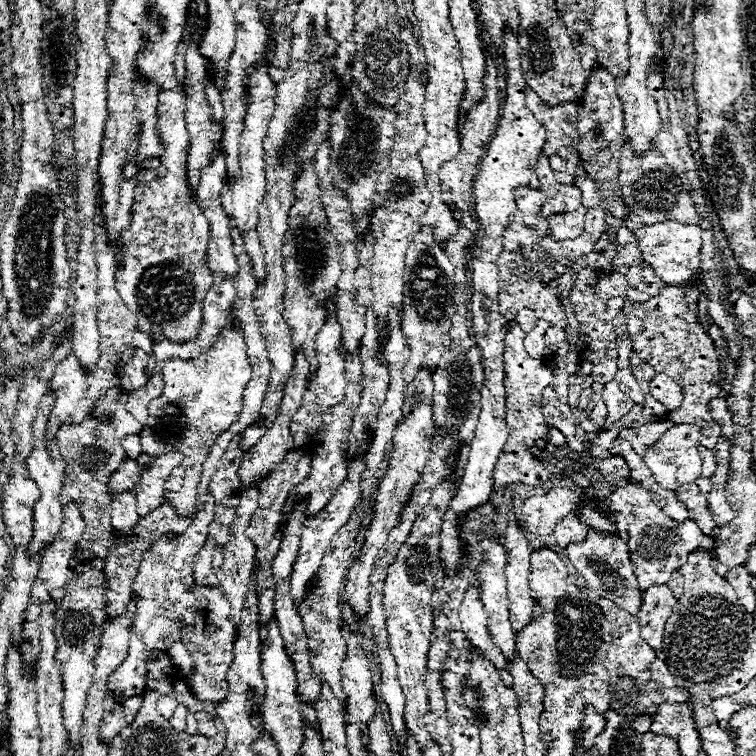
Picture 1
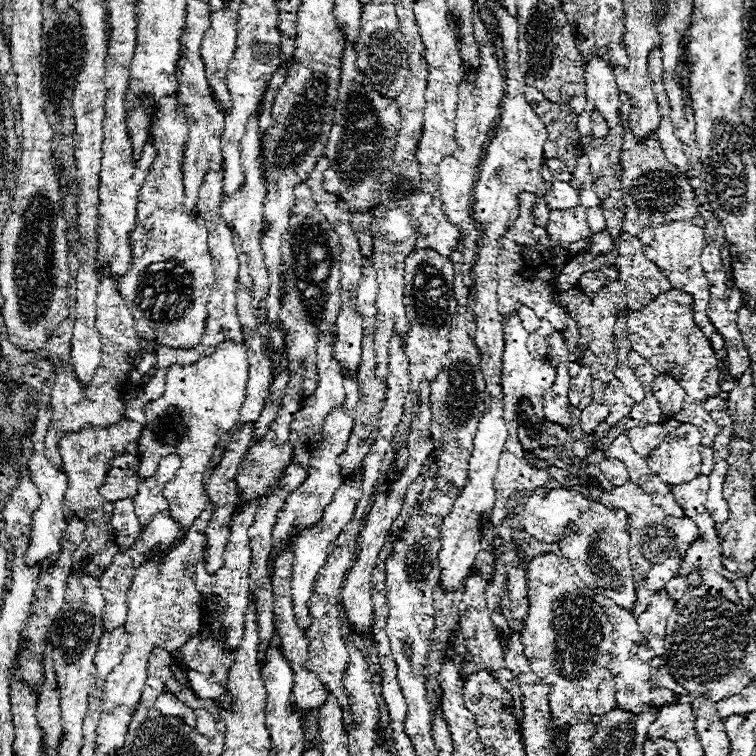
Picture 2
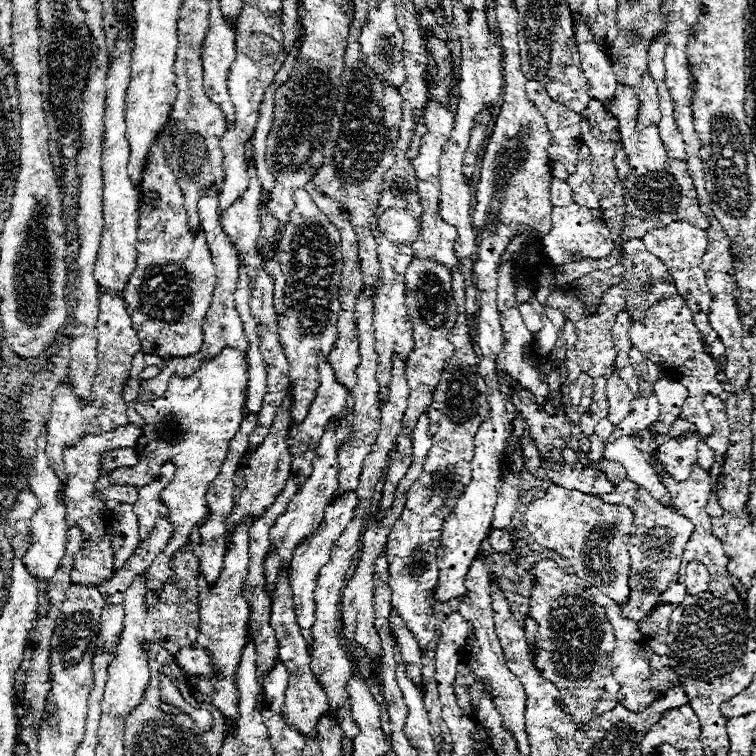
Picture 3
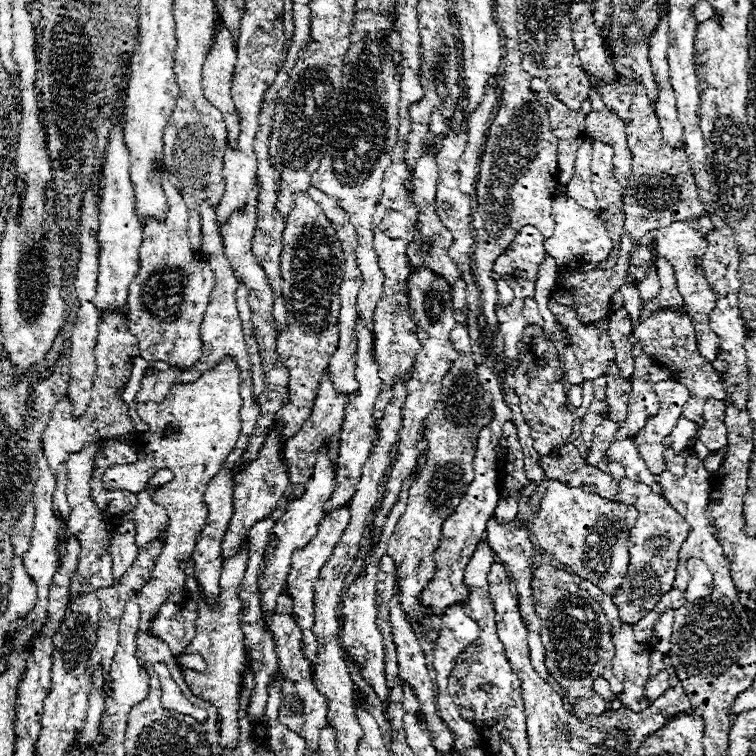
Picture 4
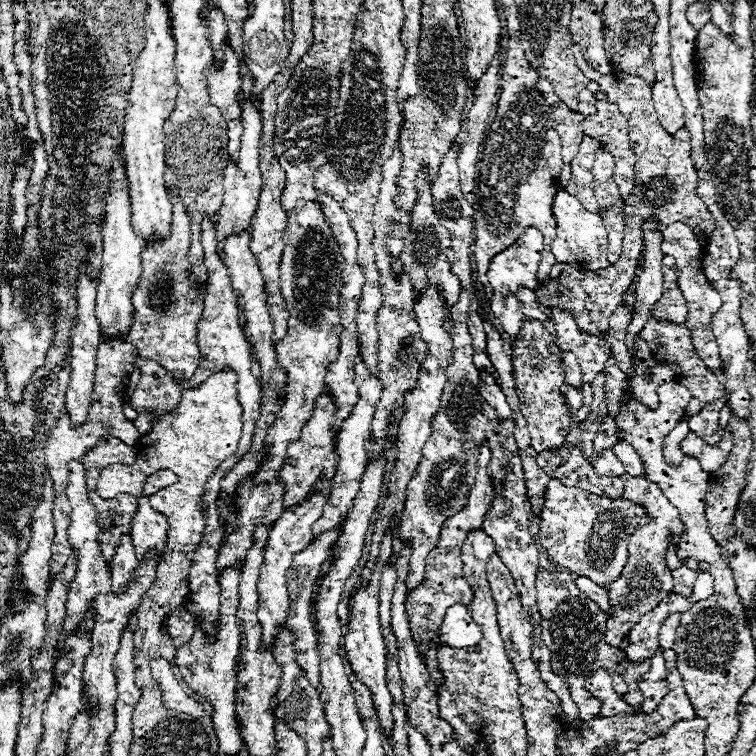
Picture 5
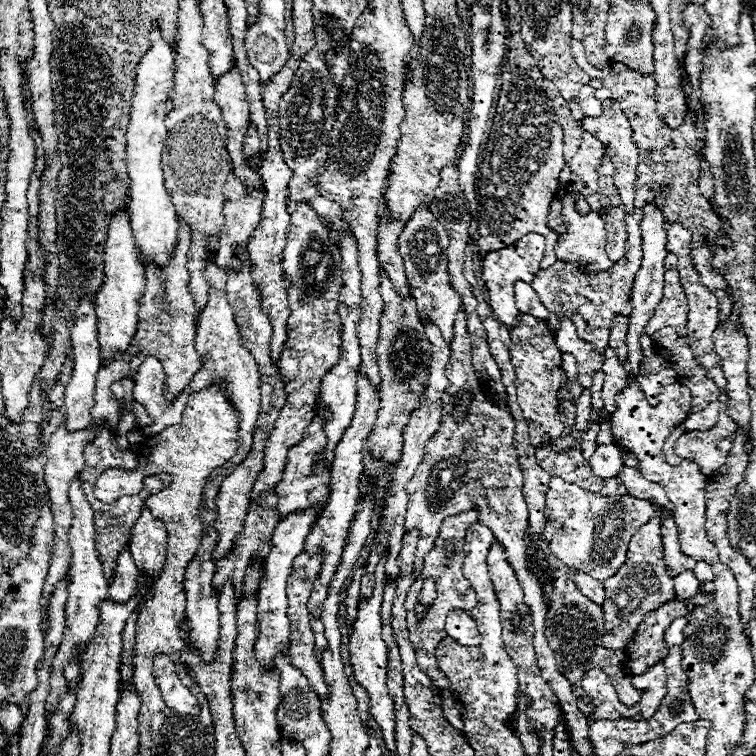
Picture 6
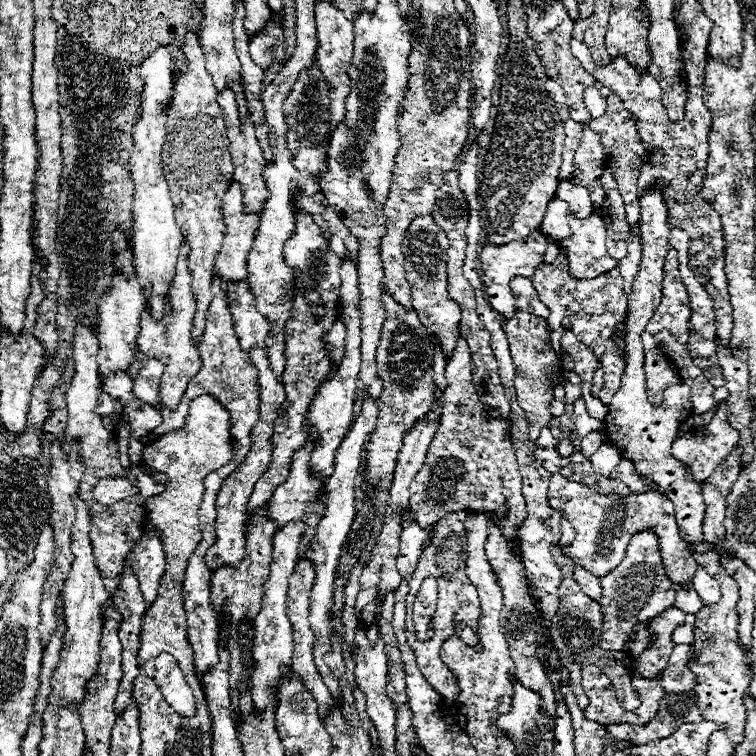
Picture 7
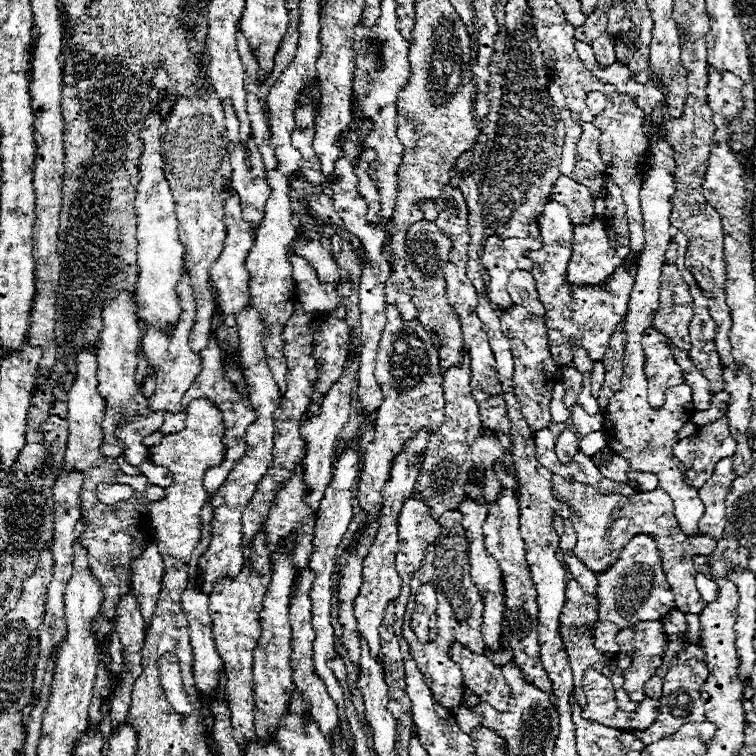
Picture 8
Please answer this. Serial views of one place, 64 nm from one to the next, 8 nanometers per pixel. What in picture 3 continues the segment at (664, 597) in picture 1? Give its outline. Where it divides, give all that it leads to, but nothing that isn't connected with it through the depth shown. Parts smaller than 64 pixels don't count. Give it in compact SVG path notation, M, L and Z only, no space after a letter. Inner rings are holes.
M656 604L652 612L648 612L648 618L640 620L638 624L640 632L644 632L650 648L658 656L664 656L668 652L666 636L668 636L668 620L670 620L672 610L674 610L674 604L662 604L662 606Z

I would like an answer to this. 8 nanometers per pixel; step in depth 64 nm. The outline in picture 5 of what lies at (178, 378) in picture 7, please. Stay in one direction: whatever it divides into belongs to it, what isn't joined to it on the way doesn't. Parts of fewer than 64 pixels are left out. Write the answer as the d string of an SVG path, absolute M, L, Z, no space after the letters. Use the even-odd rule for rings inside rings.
M168 190L174 206L170 236L148 242L142 250L142 276L132 292L134 320L130 328L130 342L138 348L138 354L146 360L160 362L176 378L190 378L200 364L198 350L198 322L202 318L206 282L192 284L192 264L188 260L190 246L190 220L180 198Z

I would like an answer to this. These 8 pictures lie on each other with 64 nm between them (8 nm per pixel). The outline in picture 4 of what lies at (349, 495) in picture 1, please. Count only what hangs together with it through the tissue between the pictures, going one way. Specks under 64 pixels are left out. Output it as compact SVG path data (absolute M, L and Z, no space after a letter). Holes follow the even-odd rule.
M350 502L344 508L338 508L336 512L328 512L322 520L322 524L318 526L318 534L304 546L300 548L300 552L292 554L292 566L286 578L288 584L288 594L292 596L294 602L294 610L292 616L296 620L296 624L302 630L302 644L304 644L304 656L314 664L316 662L316 636L312 634L312 626L314 626L314 582L318 580L320 568L330 560L332 550L336 546L336 542L340 540L340 536L344 534L344 528L348 526L348 518L350 518Z

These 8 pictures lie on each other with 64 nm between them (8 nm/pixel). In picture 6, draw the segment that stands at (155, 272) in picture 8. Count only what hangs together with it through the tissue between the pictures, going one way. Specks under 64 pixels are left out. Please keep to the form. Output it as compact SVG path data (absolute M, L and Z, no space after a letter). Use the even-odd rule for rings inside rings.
M154 22L150 28L152 48L142 56L140 64L136 66L136 82L130 106L130 122L126 130L126 166L130 176L130 226L134 232L136 246L142 250L142 262L152 258L158 264L166 264L170 260L170 250L176 244L176 210L170 202L170 194L164 186L162 174L162 150L166 142L166 126L164 118L172 108L172 92L174 92L174 48L162 40L160 28Z

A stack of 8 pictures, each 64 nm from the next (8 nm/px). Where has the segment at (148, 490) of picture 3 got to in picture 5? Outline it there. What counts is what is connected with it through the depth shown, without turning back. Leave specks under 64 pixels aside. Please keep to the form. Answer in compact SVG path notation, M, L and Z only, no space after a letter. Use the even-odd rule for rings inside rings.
M138 496L138 510L132 520L132 544L138 558L144 556L152 546L162 554L166 548L166 530L168 518L156 512L146 496Z

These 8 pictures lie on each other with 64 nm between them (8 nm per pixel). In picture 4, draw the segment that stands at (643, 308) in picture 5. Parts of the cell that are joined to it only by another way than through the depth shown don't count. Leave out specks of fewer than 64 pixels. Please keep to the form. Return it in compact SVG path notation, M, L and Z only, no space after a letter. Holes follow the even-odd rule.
M652 266L648 276L638 284L638 290L640 290L640 298L642 298L642 304L646 304L648 300L656 298L658 292L660 292L660 282L658 282L658 276L656 276L656 268Z

